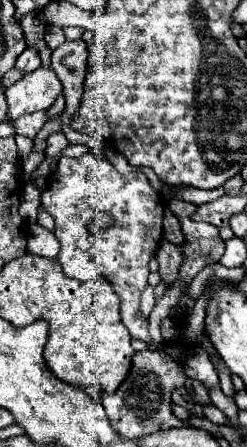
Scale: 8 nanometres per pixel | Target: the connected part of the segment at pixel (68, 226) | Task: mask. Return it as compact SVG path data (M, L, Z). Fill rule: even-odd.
M92 151L86 155L74 159L74 157L60 157L58 169L52 175L52 189L44 189L42 193L42 205L44 209L54 217L54 235L60 241L60 253L58 253L58 263L62 265L62 271L78 281L90 281L96 275L104 275L112 285L114 291L120 295L122 305L120 305L120 315L124 325L128 327L130 335L134 339L144 341L150 349L158 349L154 339L148 333L148 321L140 313L140 295L148 287L148 275L150 275L150 259L156 255L158 239L162 237L162 217L164 217L164 203L162 195L152 189L150 181L142 171L134 171L128 175L122 175L114 169L114 165L108 159L96 157ZM98 213L110 213L114 215L116 223L104 231L90 231L90 223Z

